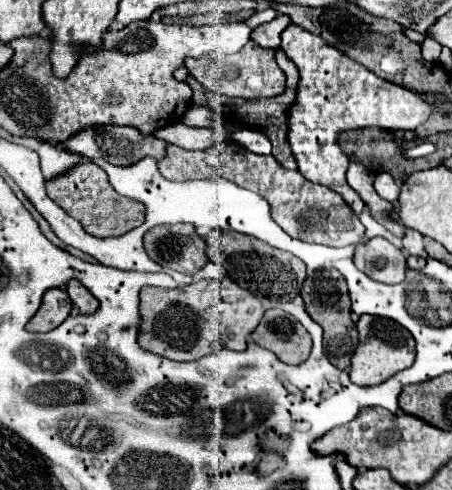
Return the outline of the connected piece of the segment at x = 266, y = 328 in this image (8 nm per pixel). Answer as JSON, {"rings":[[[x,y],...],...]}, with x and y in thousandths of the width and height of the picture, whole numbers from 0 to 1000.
{"rings":[[[588,633],[580,657],[558,678],[558,694],[606,718],[633,743],[664,743],[686,722],[686,682],[624,633]]]}

